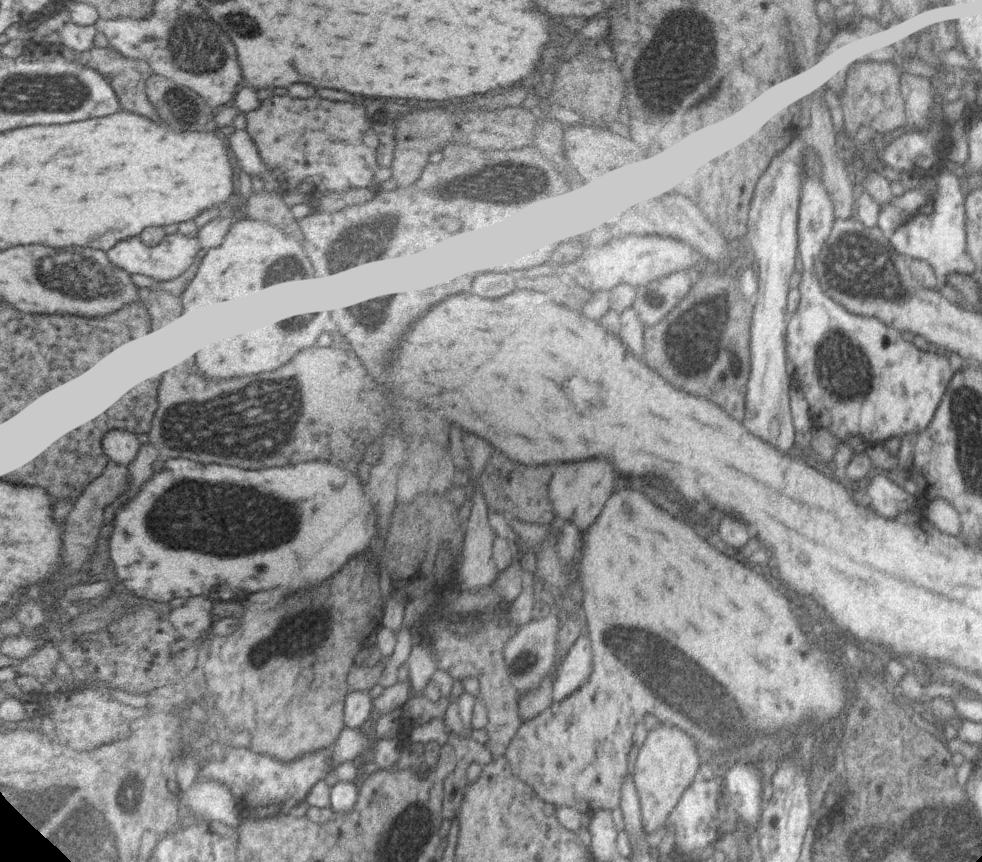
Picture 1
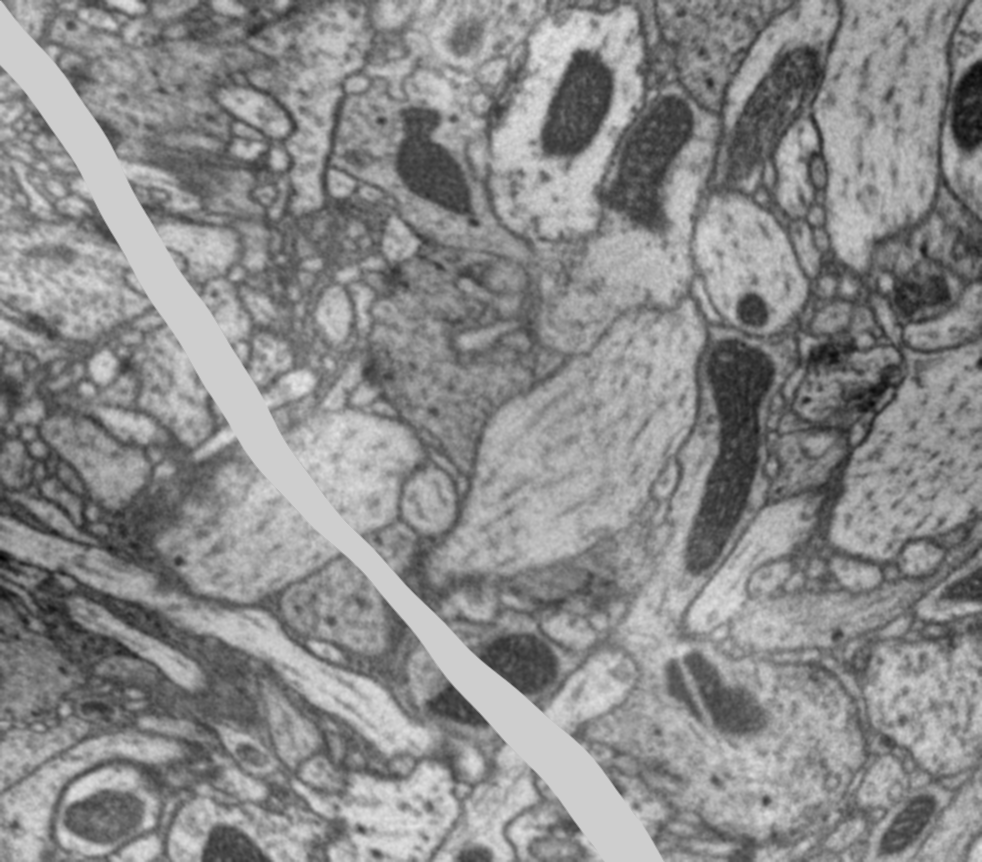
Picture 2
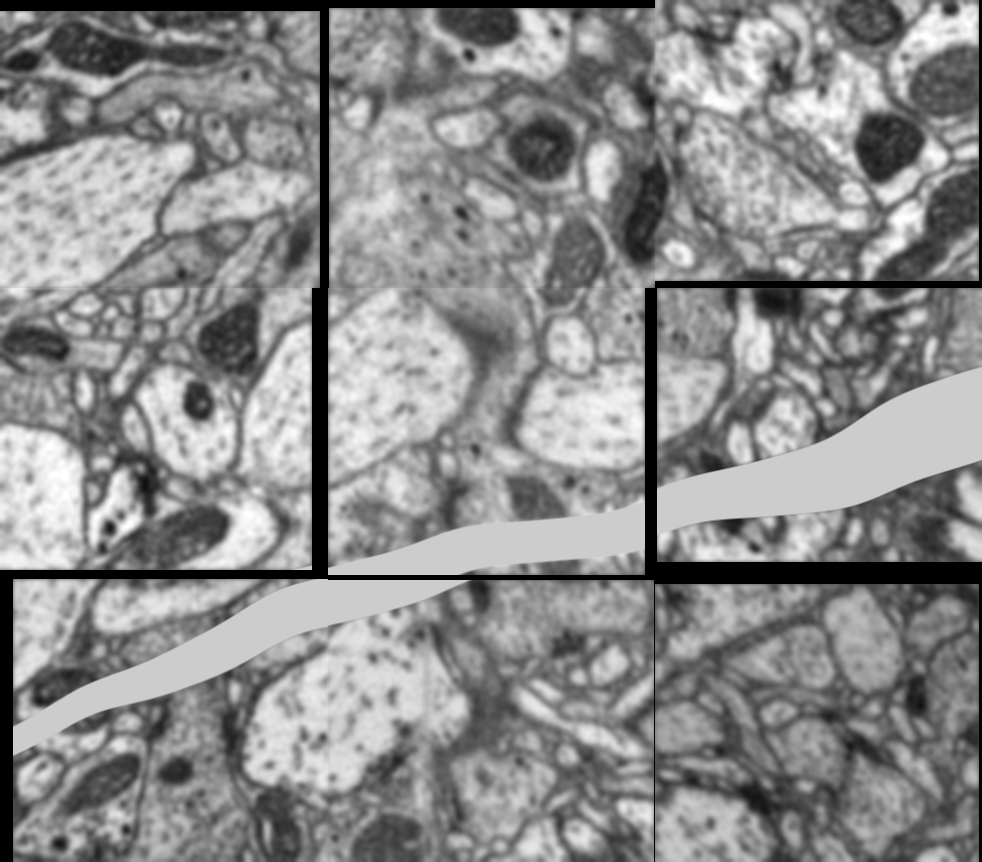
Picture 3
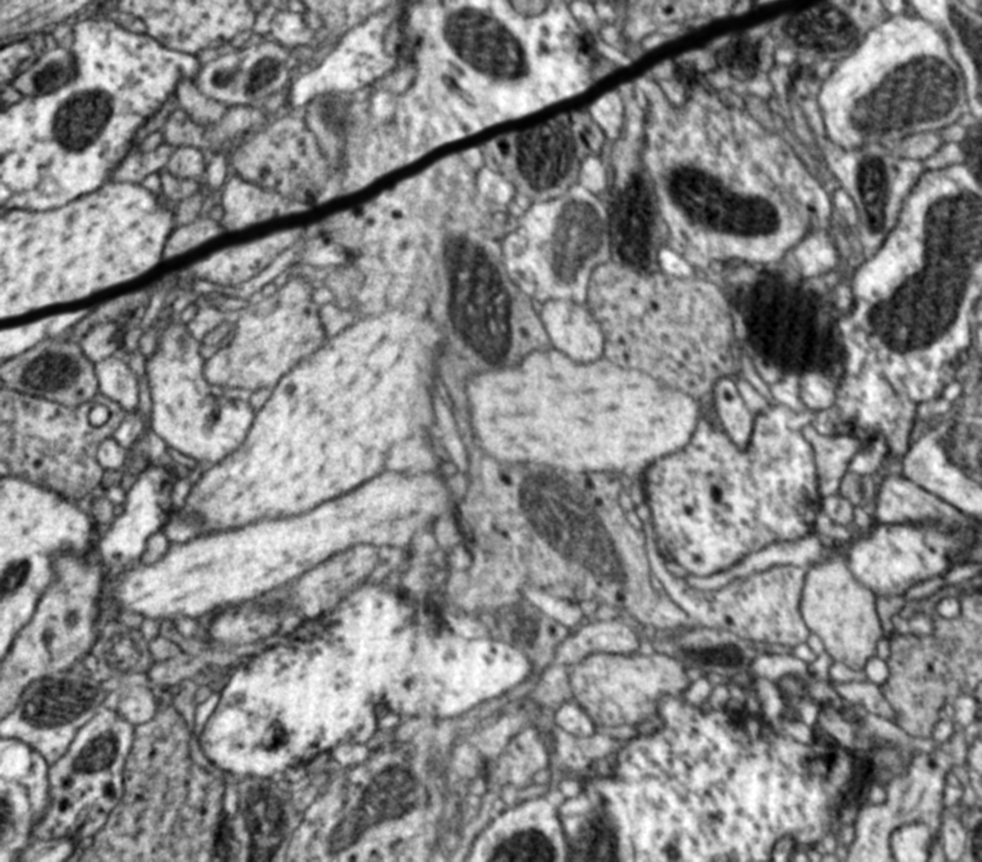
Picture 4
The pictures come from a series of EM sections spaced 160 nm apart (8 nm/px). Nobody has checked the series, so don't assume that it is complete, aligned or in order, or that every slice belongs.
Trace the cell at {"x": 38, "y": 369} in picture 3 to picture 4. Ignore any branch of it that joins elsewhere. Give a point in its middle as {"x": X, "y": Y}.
{"x": 57, "y": 370}

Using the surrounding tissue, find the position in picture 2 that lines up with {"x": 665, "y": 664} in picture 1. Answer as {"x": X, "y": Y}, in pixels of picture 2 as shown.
{"x": 202, "y": 515}

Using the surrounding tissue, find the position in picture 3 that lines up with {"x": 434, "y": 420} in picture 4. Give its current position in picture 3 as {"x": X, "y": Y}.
{"x": 425, "y": 425}

